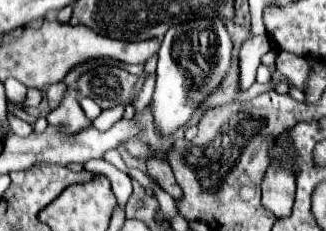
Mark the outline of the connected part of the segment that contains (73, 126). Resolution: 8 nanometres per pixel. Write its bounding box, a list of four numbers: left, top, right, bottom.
[48,87,92,135]

